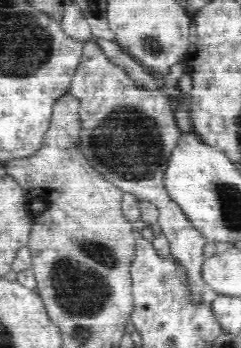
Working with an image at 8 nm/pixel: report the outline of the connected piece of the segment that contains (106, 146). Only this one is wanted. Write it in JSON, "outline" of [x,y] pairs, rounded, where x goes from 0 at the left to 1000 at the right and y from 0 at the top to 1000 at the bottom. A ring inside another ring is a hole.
{"outline":[[[378,115],[344,126],[336,175],[299,230],[286,267],[311,273],[336,296],[328,313],[332,382],[324,388],[332,437],[340,437],[373,477],[398,486],[452,526],[481,532],[510,552],[647,586],[660,603],[651,635],[664,644],[668,664],[705,693],[701,730],[739,741],[739,750],[768,761],[784,782],[784,807],[801,813],[801,842],[830,848],[846,836],[851,819],[838,776],[846,753],[859,747],[842,733],[855,687],[797,647],[747,589],[714,575],[705,552],[689,546],[685,491],[722,428],[751,411],[751,388],[759,385],[730,359],[722,310],[705,287],[656,267],[577,253],[506,193],[461,178],[461,170],[411,132],[402,115]]]}

